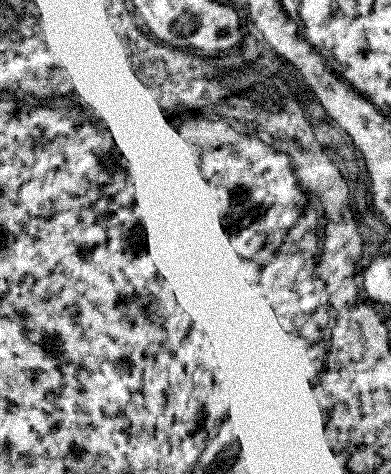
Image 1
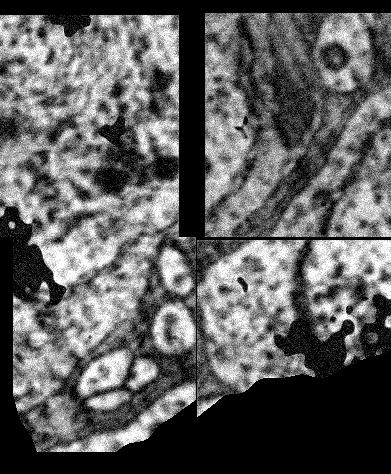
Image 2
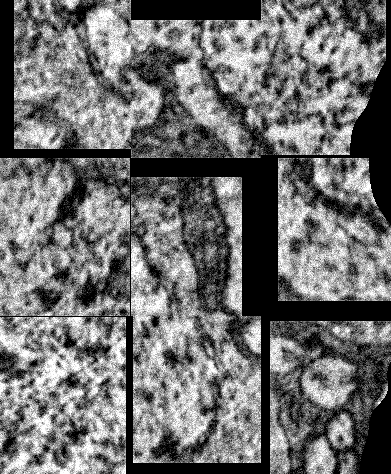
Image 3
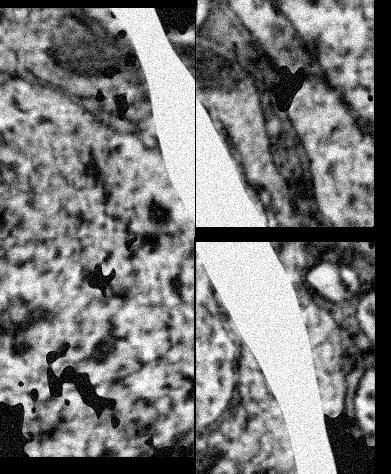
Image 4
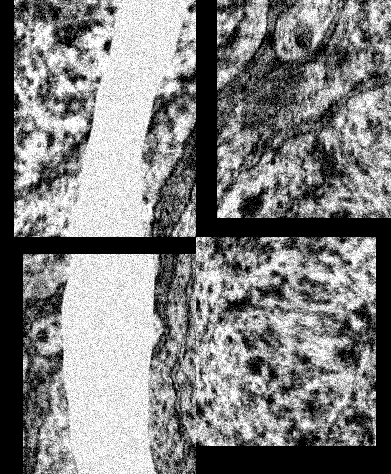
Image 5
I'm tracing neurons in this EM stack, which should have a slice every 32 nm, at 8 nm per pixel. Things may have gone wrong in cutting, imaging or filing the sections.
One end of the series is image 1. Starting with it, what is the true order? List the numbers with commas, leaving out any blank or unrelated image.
1, 3, 5, 4, 2

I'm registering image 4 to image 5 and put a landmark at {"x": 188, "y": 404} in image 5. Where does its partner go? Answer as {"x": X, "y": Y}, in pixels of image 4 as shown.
{"x": 223, "y": 371}

